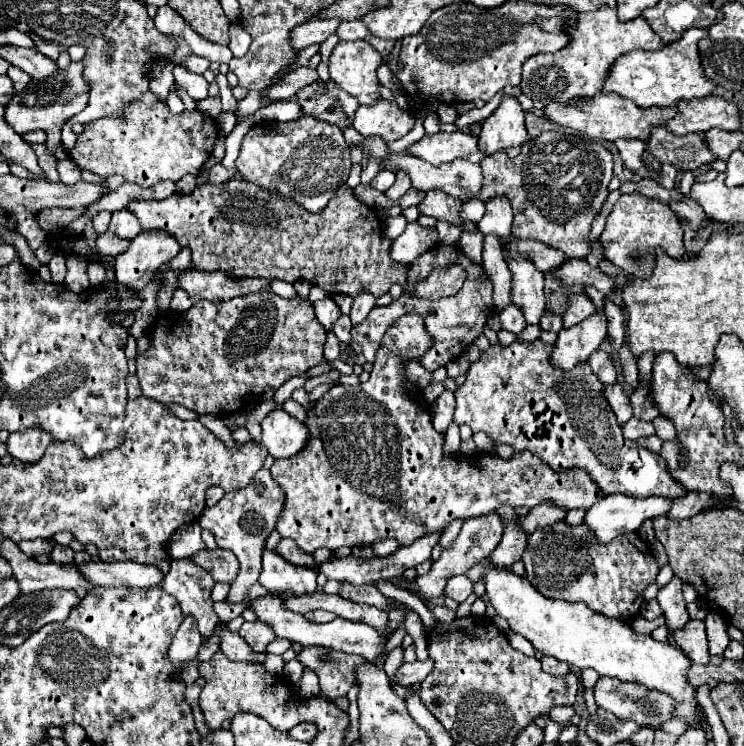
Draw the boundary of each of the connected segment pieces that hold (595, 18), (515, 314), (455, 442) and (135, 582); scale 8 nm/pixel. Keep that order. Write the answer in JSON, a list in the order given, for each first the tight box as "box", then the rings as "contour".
[{"box":[521,7,665,105],"contour":[[[601,7],[599,11],[593,11],[593,13],[581,13],[577,27],[567,31],[573,37],[573,43],[569,43],[569,47],[551,54],[533,55],[525,61],[521,89],[533,101],[541,101],[543,105],[547,105],[551,101],[569,103],[583,97],[593,97],[603,89],[609,69],[617,61],[617,57],[633,49],[665,47],[665,43],[649,27],[645,17],[637,17],[633,21],[621,23],[617,21],[615,9],[609,9],[609,7]]]},{"box":[499,303,527,335],"contour":[[[509,303],[509,305],[499,313],[499,317],[501,317],[503,329],[505,329],[505,331],[511,331],[511,333],[517,333],[517,335],[519,335],[519,333],[525,329],[525,325],[527,325],[521,307],[517,307],[515,303]]]},{"box":[445,423,459,455],"contour":[[[451,423],[445,431],[445,455],[453,455],[453,453],[459,453],[459,425],[457,423]]]},{"box":[69,561,163,587],"contour":[[[89,561],[83,565],[69,563],[75,567],[91,585],[101,587],[153,587],[159,585],[163,575],[153,565],[139,563],[101,563]]]}]

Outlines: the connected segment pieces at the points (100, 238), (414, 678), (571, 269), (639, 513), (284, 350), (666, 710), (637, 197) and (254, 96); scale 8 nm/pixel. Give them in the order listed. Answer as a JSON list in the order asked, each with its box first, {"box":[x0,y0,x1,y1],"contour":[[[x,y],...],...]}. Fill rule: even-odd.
[{"box":[95,231,129,257],"contour":[[[105,231],[105,233],[97,235],[97,249],[95,249],[95,253],[99,257],[119,257],[121,253],[127,251],[127,247],[129,247],[129,241],[119,239],[111,231]]]},{"box":[391,659,433,687],"contour":[[[427,659],[427,661],[403,663],[403,665],[397,669],[395,677],[391,679],[391,685],[411,687],[411,685],[415,685],[417,681],[423,681],[423,679],[429,675],[431,669],[433,669],[433,663],[429,663],[429,659]]]},{"box":[553,259,615,295],"contour":[[[569,259],[569,263],[561,265],[557,271],[553,271],[557,275],[557,279],[563,285],[573,285],[573,283],[581,283],[581,285],[593,285],[597,287],[603,295],[611,295],[615,291],[615,281],[601,273],[597,267],[591,267],[585,259]]]},{"box":[585,495,671,543],"contour":[[[605,495],[595,503],[587,515],[585,525],[589,525],[601,543],[613,541],[617,535],[639,531],[647,519],[667,515],[671,509],[671,499],[667,497],[645,497],[633,499],[627,495]]]},{"box":[137,293,325,415],"contour":[[[257,293],[235,297],[231,301],[197,301],[189,311],[177,315],[173,311],[157,315],[149,331],[149,349],[137,355],[137,379],[143,395],[159,403],[179,403],[199,415],[219,415],[223,411],[239,411],[241,403],[253,403],[267,387],[279,389],[287,379],[309,371],[323,361],[325,329],[315,317],[309,301],[285,301],[275,293]]]},{"box":[595,677,675,729],"contour":[[[601,677],[595,685],[595,701],[599,707],[615,713],[619,719],[631,719],[639,725],[647,725],[659,729],[665,721],[673,719],[675,699],[663,691],[641,687],[639,683],[621,683],[619,679],[605,679]]]},{"box":[601,193,685,277],"contour":[[[631,193],[621,195],[619,201],[613,205],[613,211],[607,217],[605,231],[601,235],[601,243],[605,249],[606,259],[613,261],[614,265],[621,267],[628,275],[641,277],[641,274],[646,274],[646,269],[651,271],[657,249],[663,249],[673,259],[683,257],[685,253],[683,234],[679,217],[669,209],[669,205],[647,199],[641,193]],[[635,255],[641,257],[641,263],[633,259]]]},{"box":[237,91,263,121],"contour":[[[249,91],[247,97],[243,101],[239,101],[239,117],[237,117],[237,121],[247,119],[249,115],[253,115],[261,107],[261,95],[263,95],[263,91],[261,93],[259,91]]]}]

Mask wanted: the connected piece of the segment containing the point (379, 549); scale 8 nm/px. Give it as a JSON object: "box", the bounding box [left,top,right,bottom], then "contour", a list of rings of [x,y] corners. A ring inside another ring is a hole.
{"box":[372,538,400,557],"contour":[[[387,538],[372,545],[373,555],[383,557],[383,555],[387,555],[387,553],[393,553],[393,551],[396,551],[399,547],[400,545],[395,539]]]}

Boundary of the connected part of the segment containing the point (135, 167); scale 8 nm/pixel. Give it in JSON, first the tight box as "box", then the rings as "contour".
{"box":[69,91,219,187],"contour":[[[147,91],[141,99],[125,105],[121,117],[105,117],[87,123],[77,137],[75,149],[69,151],[69,157],[75,165],[99,177],[121,175],[129,183],[153,187],[161,181],[177,183],[187,173],[197,175],[211,157],[217,135],[219,127],[213,117],[197,109],[173,115],[165,101]]]}

